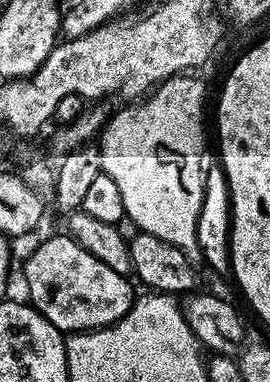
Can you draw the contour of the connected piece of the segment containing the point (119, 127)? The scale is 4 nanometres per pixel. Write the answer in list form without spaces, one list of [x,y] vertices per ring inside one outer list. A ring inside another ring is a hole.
[[[196,76],[163,82],[137,104],[111,117],[101,131],[102,173],[116,180],[126,214],[143,234],[176,244],[192,260],[199,257],[198,214],[204,197],[202,101],[206,86]]]

